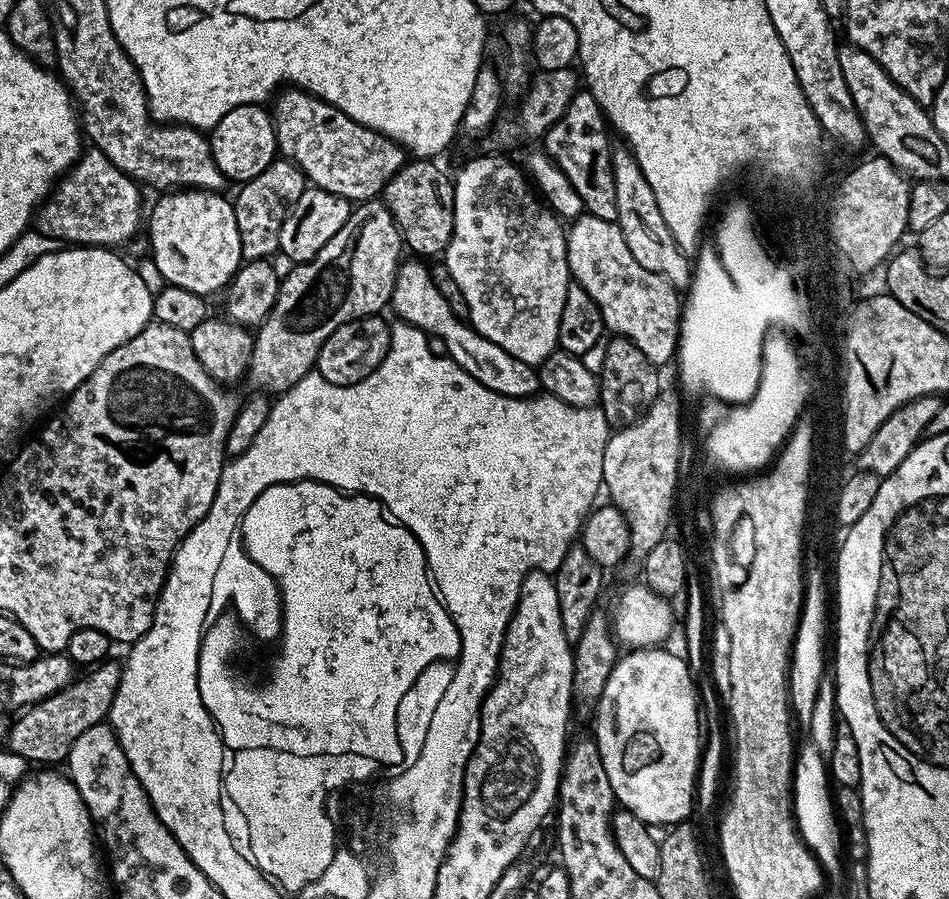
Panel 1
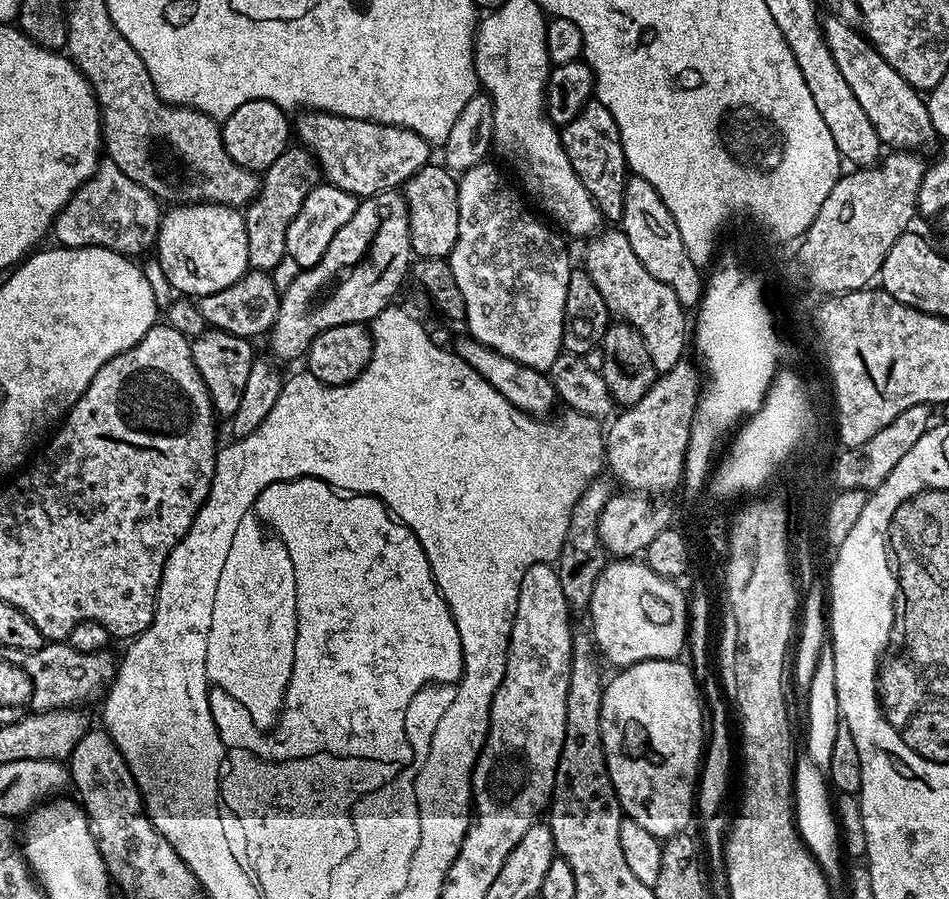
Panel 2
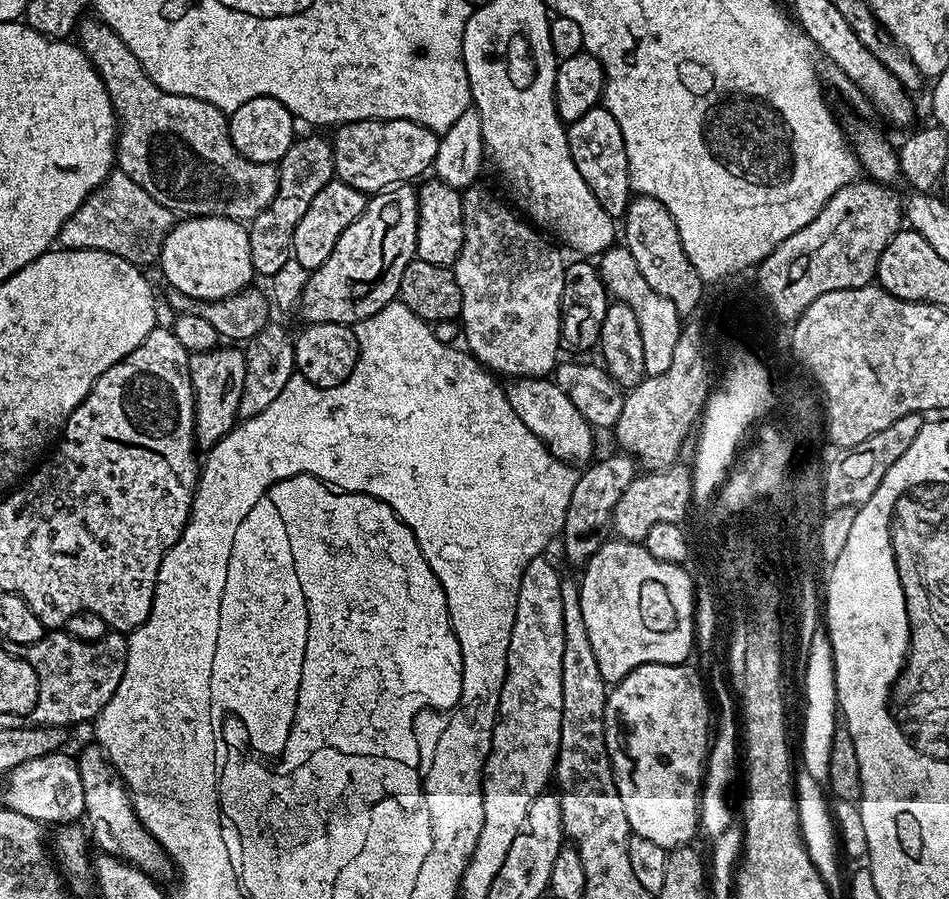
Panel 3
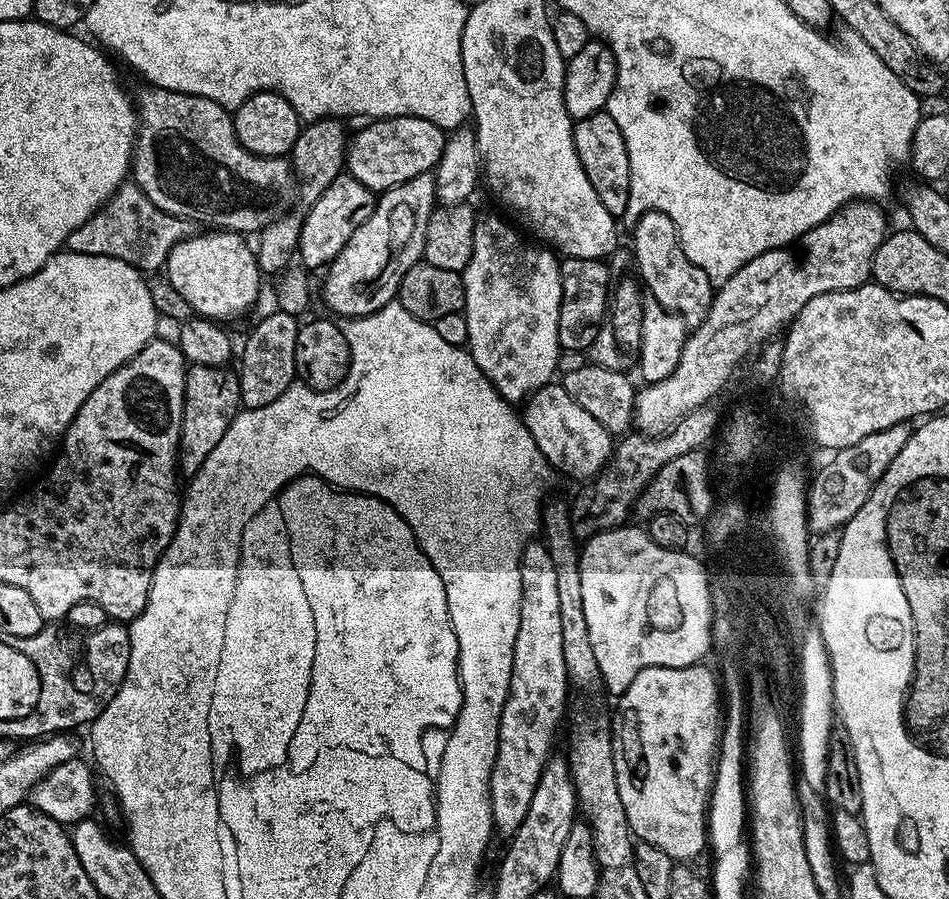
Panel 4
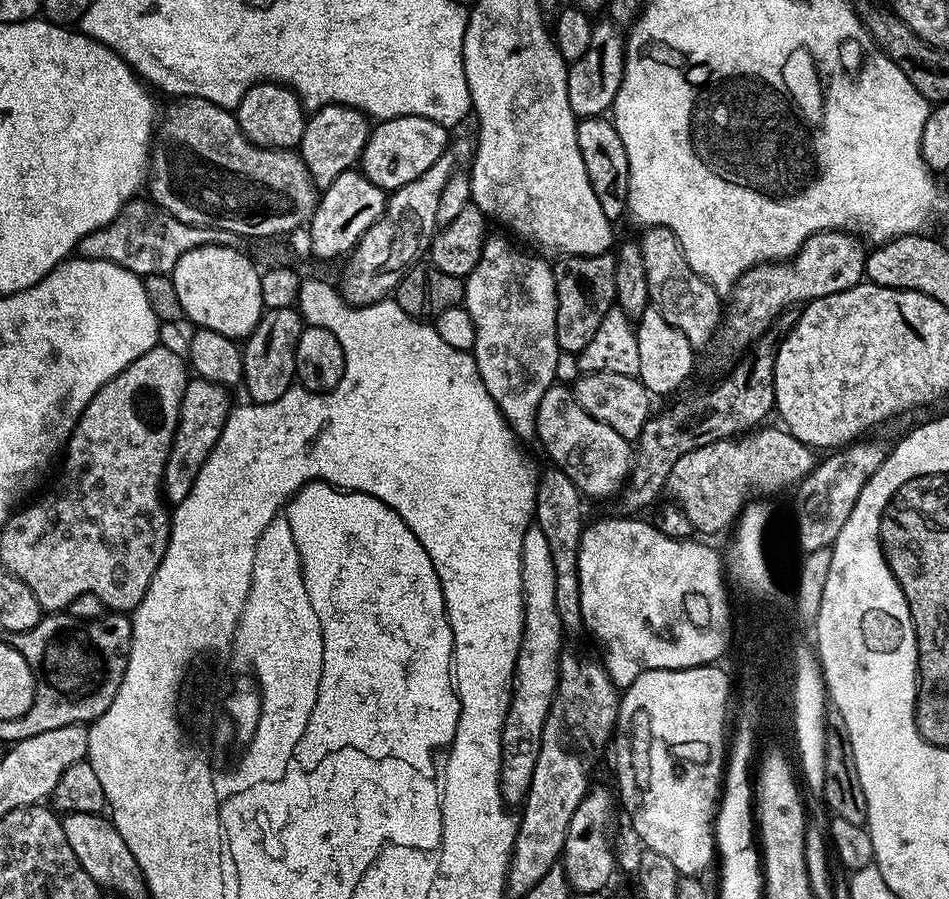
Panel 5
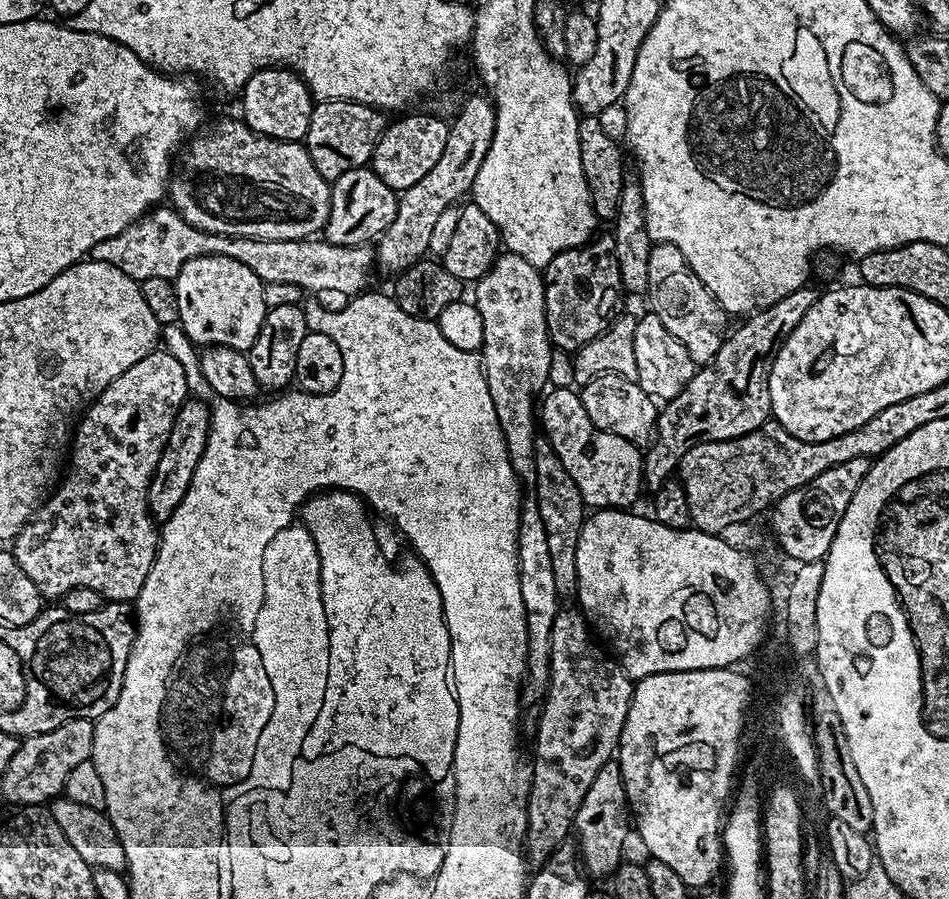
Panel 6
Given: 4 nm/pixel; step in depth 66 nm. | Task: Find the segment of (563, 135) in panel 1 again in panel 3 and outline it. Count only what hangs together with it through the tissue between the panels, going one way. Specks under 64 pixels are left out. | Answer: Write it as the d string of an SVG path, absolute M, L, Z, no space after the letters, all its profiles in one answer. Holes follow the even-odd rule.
M603 106L586 110L582 118L567 125L570 158L574 158L574 166L578 166L578 174L582 174L582 182L590 186L590 194L598 198L602 210L614 218L623 217L632 199L632 183L628 173L628 159L626 158L626 142L622 138L622 130L618 122L614 122L614 114Z

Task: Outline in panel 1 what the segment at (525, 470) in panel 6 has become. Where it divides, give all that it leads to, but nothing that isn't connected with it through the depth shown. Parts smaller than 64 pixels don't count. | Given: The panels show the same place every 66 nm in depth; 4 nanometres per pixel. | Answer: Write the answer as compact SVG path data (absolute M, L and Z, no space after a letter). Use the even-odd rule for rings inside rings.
M496 155L500 156L476 156L454 176L454 226L442 263L454 274L454 282L462 286L472 327L490 342L498 342L514 358L539 366L560 343L558 322L570 283L566 228L561 217L538 195L525 169L511 164L504 157L507 155Z

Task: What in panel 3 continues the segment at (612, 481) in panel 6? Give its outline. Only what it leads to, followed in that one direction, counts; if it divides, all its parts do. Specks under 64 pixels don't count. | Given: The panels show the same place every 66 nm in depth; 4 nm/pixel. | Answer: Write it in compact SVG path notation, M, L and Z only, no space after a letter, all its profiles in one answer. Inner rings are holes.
M526 376L513 379L509 384L512 385L507 385L506 395L514 414L522 418L522 426L533 432L555 456L573 466L587 465L593 459L594 429L586 422L586 418L582 418L582 414L578 414L574 402L562 394L555 379Z

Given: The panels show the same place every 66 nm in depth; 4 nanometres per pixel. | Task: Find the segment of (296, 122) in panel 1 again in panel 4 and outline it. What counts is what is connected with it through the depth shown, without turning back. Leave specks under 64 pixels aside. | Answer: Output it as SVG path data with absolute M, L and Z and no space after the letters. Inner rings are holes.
M386 116L373 119L365 128L351 133L346 153L347 175L358 178L362 186L366 186L377 194L388 191L402 182L410 182L410 178L418 178L418 174L432 172L444 149L445 129L434 126L434 122L423 120L417 116Z

